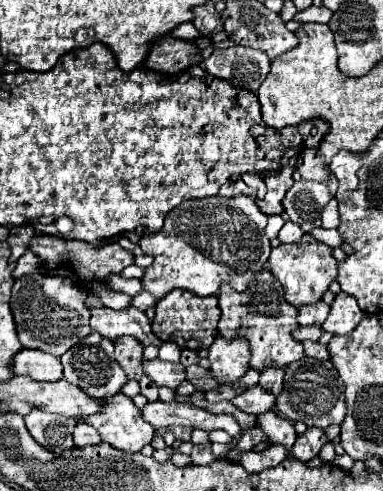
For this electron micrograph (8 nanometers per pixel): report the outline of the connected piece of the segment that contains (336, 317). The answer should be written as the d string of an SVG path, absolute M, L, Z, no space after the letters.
M337 293L335 301L331 303L331 313L323 323L323 329L329 333L337 333L337 335L345 335L351 333L363 319L363 311L359 309L357 301L347 295L347 293Z

